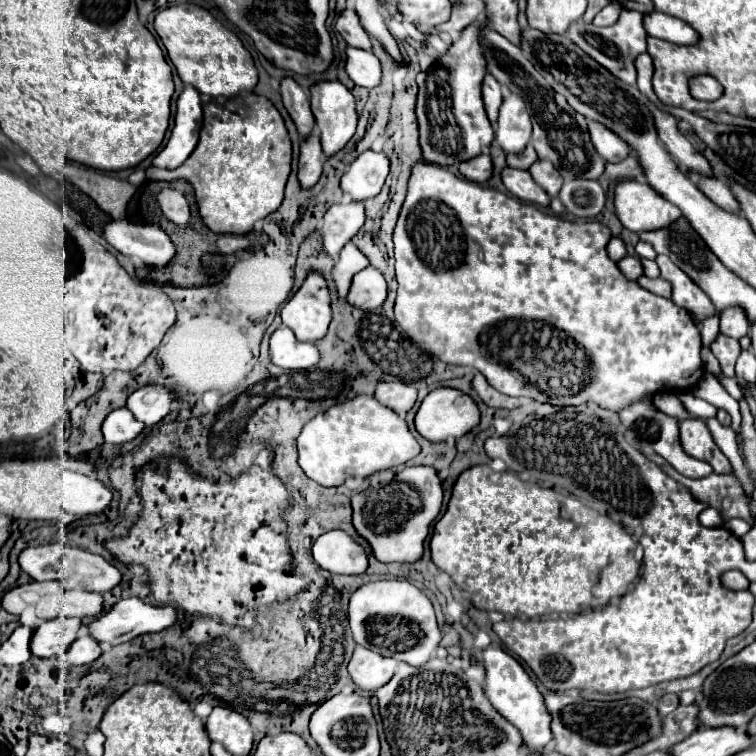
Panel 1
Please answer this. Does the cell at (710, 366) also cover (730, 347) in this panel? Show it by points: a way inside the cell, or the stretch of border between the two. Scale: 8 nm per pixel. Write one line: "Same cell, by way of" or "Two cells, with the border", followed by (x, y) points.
Two cells, with the border (710, 349), (710, 351), (715, 355), (715, 358), (719, 361), (721, 370), (723, 371), (724, 375)

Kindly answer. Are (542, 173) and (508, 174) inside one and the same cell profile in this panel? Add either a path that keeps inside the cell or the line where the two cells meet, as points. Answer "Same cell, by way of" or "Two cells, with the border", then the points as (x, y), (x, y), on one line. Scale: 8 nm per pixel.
Two cells, with the border (529, 171), (531, 173), (531, 176), (533, 177), (533, 180), (535, 180), (535, 182), (545, 192), (547, 192), (547, 194), (552, 199)

